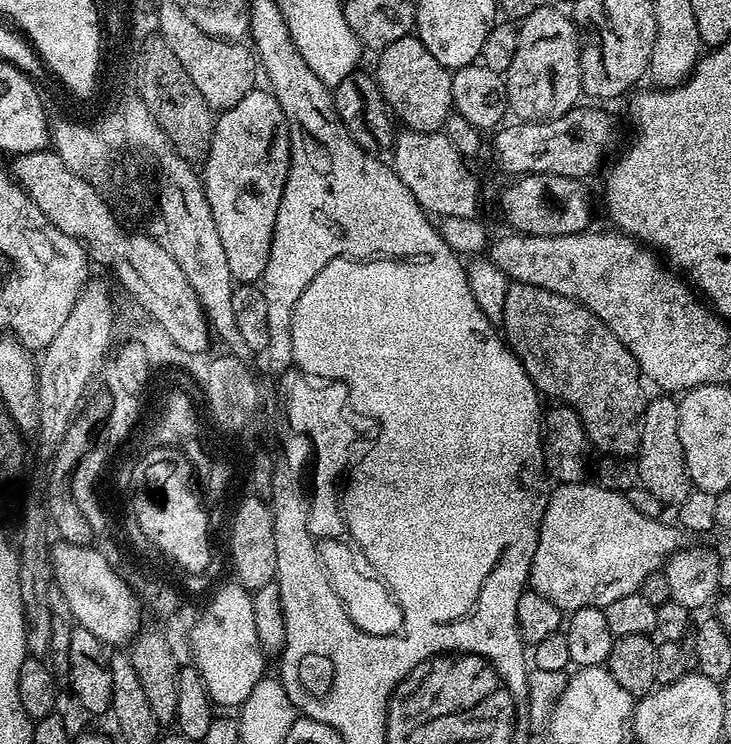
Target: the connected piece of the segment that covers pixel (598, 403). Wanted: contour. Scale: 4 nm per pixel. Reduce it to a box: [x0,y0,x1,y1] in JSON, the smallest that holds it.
[502,282,646,458]

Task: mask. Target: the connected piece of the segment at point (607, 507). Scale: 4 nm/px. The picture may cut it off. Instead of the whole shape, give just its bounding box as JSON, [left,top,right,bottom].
[530,482,675,614]

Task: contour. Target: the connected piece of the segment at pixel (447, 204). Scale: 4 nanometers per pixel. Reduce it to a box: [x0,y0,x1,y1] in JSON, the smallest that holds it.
[390,131,480,219]

